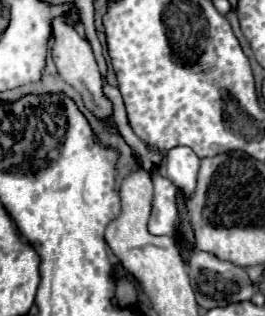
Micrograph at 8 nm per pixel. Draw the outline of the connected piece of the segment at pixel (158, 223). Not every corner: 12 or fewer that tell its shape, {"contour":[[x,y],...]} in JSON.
{"contour":[[157,171],[149,231],[175,235],[177,189]]}

